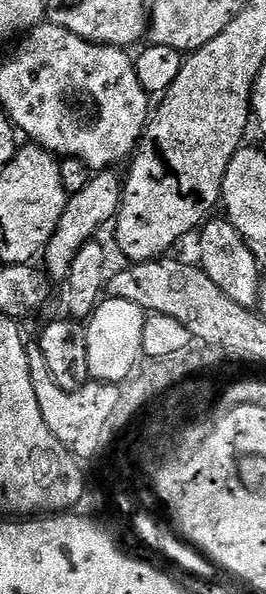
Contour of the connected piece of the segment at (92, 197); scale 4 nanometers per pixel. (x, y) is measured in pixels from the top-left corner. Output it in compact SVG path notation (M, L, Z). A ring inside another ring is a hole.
M101 170L96 174L90 175L87 186L83 187L79 193L70 195L65 201L63 218L59 218L59 226L55 234L45 245L43 253L44 271L48 273L53 282L65 282L68 278L68 271L75 259L76 252L83 247L93 237L98 234L97 227L114 219L117 209L121 206L121 189L123 187L122 177L113 170Z

